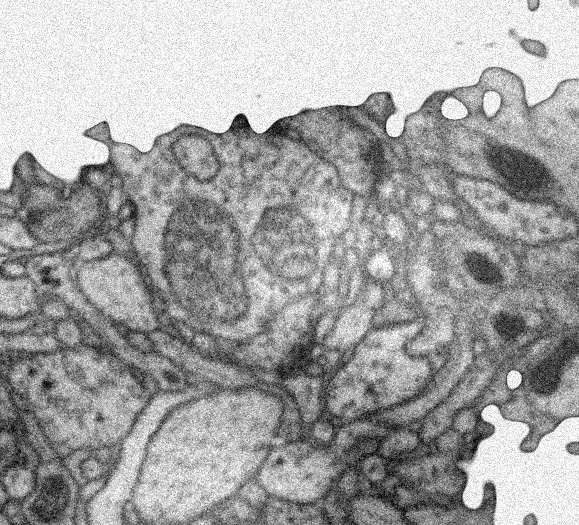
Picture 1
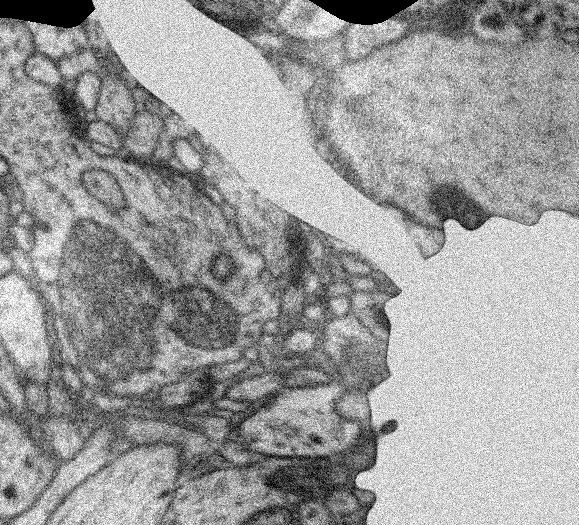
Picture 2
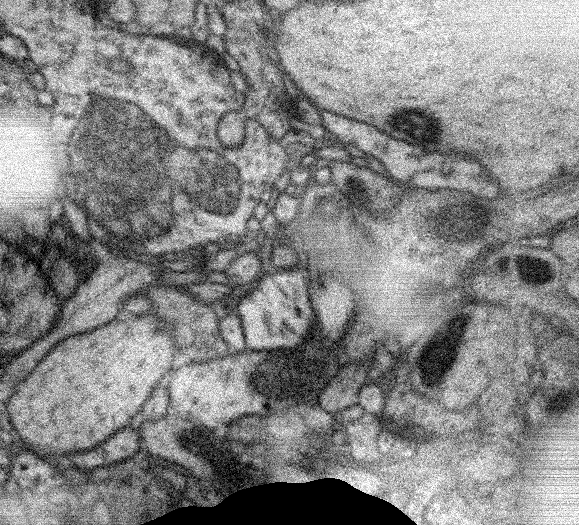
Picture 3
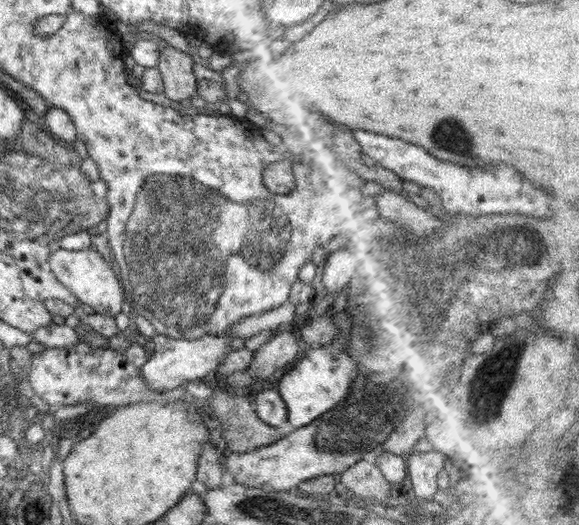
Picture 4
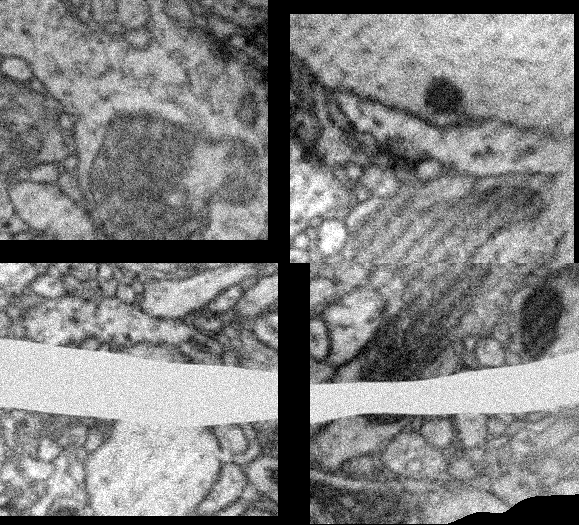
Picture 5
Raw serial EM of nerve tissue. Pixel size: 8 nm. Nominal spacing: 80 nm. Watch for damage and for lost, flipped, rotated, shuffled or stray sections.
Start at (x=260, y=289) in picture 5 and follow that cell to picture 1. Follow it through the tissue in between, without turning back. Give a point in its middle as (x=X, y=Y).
(x=351, y=326)

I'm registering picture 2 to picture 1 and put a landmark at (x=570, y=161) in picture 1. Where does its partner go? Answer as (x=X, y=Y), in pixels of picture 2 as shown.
(x=526, y=216)

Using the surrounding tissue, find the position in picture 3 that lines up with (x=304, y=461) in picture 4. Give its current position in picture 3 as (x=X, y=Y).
(x=244, y=393)

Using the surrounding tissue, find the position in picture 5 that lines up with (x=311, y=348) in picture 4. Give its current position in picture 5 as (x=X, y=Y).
(x=350, y=283)

